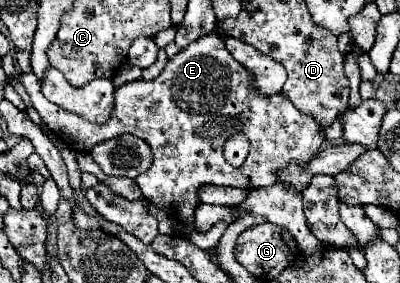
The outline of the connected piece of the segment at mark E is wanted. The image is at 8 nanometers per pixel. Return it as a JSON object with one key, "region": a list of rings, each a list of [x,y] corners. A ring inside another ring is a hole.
{"region":[[[207,34],[205,38],[199,38],[197,42],[193,42],[193,46],[189,46],[189,50],[181,50],[179,54],[169,58],[167,66],[155,80],[149,80],[149,82],[135,80],[135,82],[119,86],[115,90],[113,118],[105,124],[85,122],[85,120],[77,118],[75,114],[69,114],[67,110],[61,110],[55,104],[51,104],[41,94],[41,90],[39,90],[41,84],[37,82],[37,76],[33,72],[19,74],[17,80],[29,92],[33,108],[47,122],[51,132],[75,152],[87,152],[95,144],[117,138],[125,132],[129,132],[137,138],[143,138],[153,150],[153,164],[147,172],[143,172],[139,176],[137,184],[145,198],[149,198],[151,202],[155,202],[157,206],[167,210],[167,214],[171,214],[173,218],[183,220],[183,222],[193,222],[193,212],[199,204],[197,190],[203,184],[233,186],[233,188],[247,188],[247,190],[271,186],[277,178],[275,172],[279,168],[287,166],[289,160],[297,160],[299,164],[309,162],[309,158],[313,158],[319,152],[321,144],[325,142],[325,130],[321,128],[321,124],[311,114],[299,112],[285,94],[279,92],[279,94],[267,96],[267,94],[259,94],[259,90],[253,90],[253,76],[249,74],[249,70],[245,70],[245,66],[241,66],[229,54],[229,50],[225,48],[225,42],[221,40],[219,34]],[[239,132],[243,136],[247,136],[251,146],[249,146],[247,160],[239,168],[235,168],[225,160],[223,146],[233,134],[239,134]]]}

